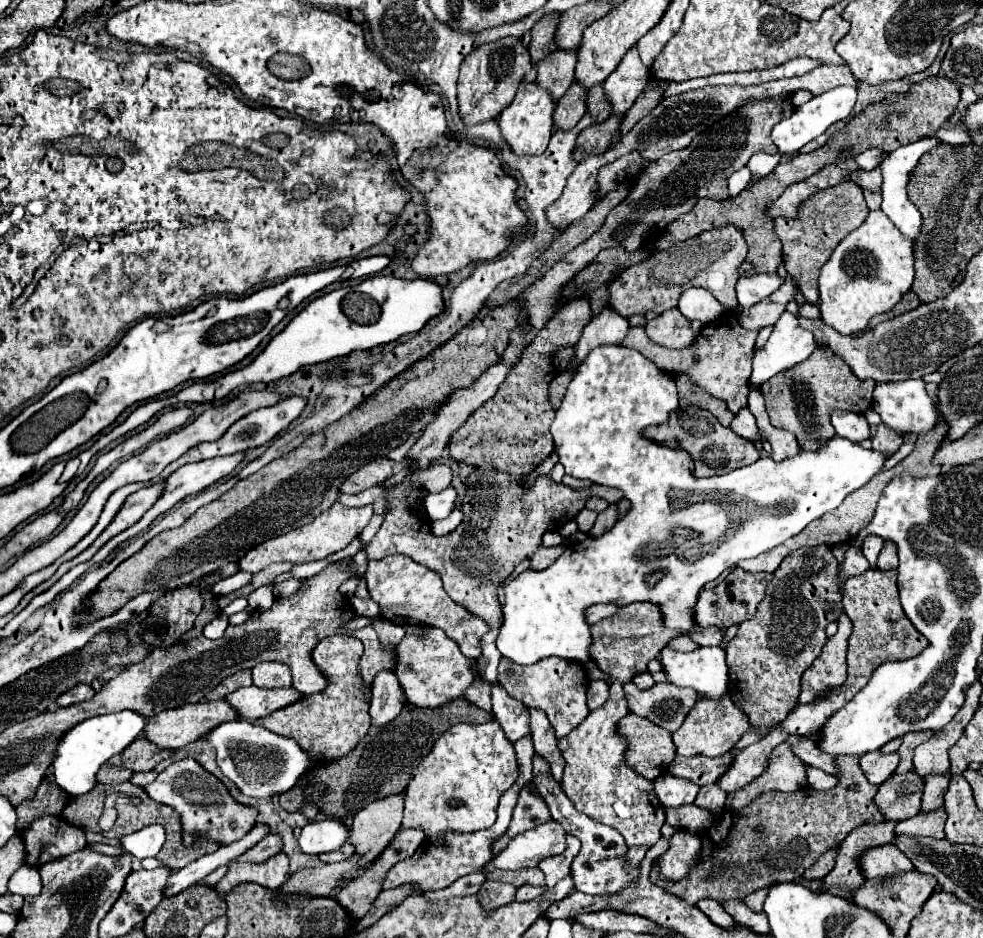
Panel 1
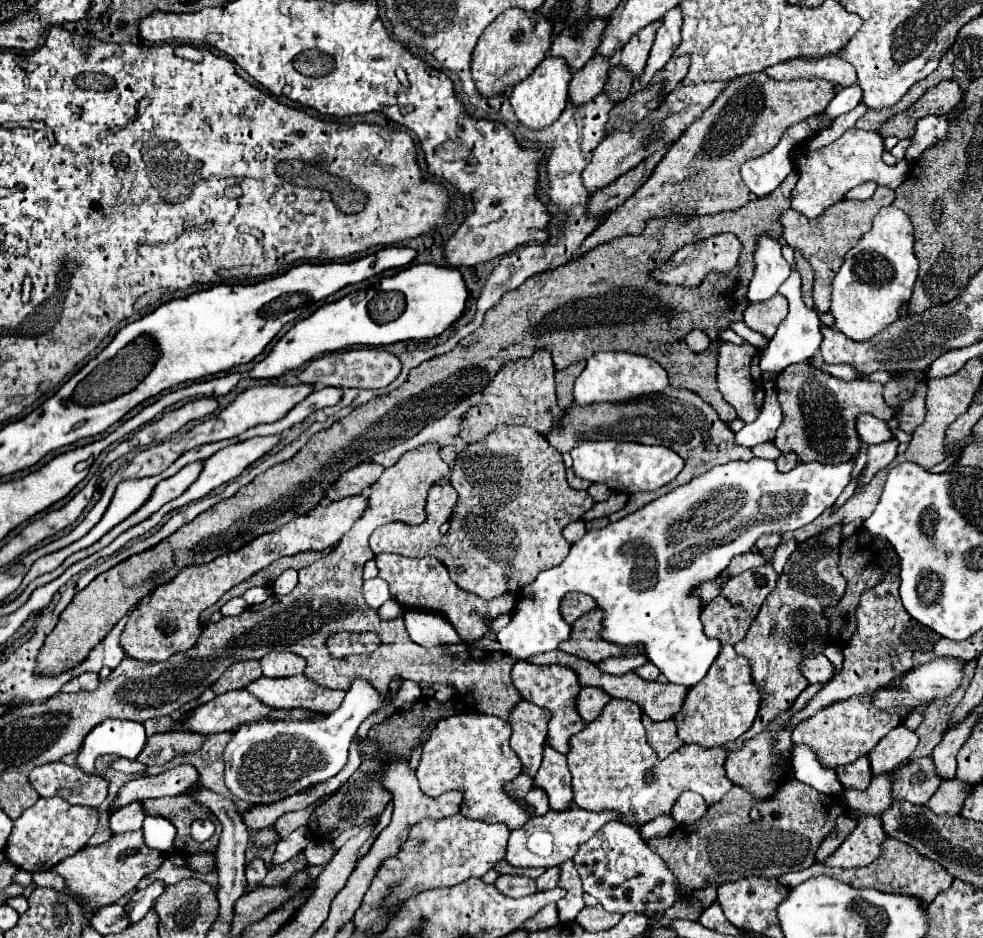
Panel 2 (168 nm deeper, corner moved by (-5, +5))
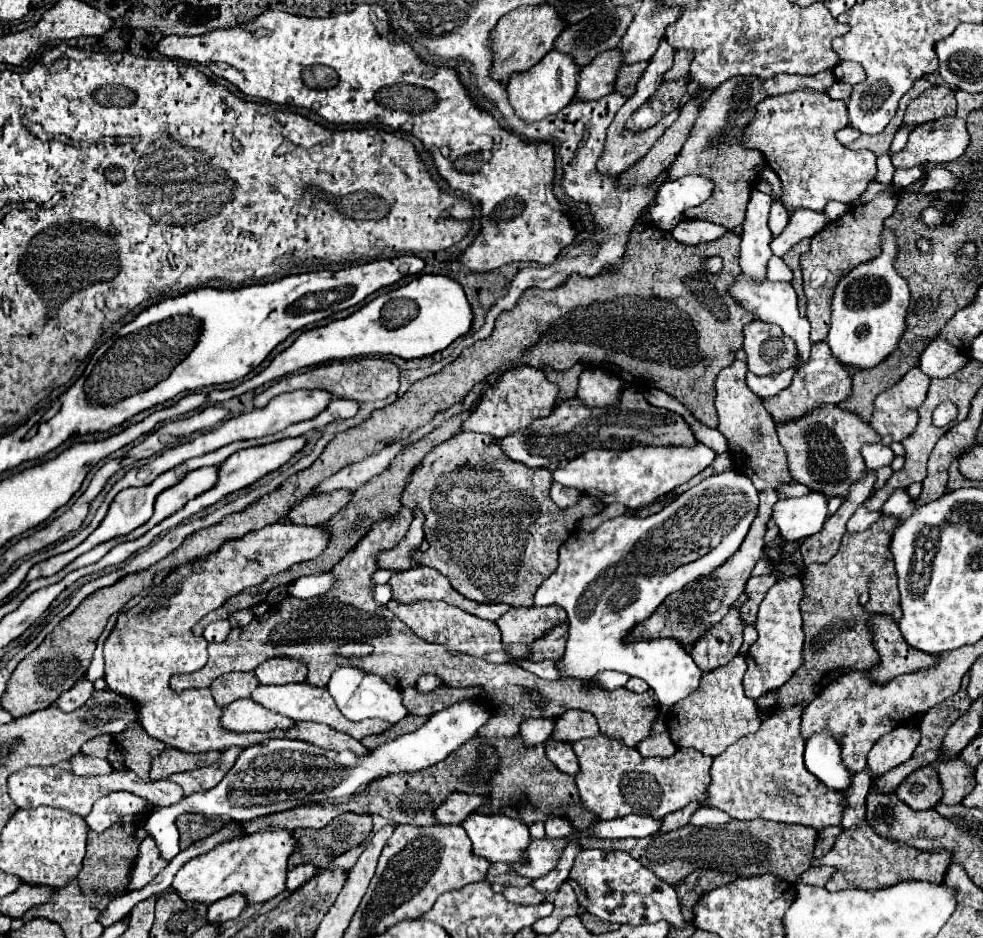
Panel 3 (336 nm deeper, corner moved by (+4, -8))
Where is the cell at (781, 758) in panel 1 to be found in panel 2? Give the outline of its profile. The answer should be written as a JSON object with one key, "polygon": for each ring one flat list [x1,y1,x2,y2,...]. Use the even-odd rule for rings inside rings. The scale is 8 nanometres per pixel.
{"polygon":[[872,694,854,696,848,700,836,702,820,710,816,716,800,722,792,732,792,742,810,746,810,750,818,756,822,766,836,768,840,764,850,764,850,762,856,762,860,756,866,756,880,742,880,738,886,736,896,726,900,726,906,716,908,712,898,708,892,708,888,712,874,710]]}

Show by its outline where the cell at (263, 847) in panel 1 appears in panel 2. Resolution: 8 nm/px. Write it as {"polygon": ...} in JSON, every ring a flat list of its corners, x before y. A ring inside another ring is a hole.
{"polygon":[[254,858,254,860,246,866,246,884,248,884,246,892,252,890,252,888,256,888,258,882,260,882,264,876,266,876,266,866,264,866,262,858]]}

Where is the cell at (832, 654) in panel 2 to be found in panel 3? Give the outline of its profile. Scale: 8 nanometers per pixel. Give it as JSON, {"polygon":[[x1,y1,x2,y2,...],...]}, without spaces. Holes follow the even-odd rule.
{"polygon":[[801,705,771,713,761,723,757,733,741,737,725,753,715,757,711,765,713,781,707,787,705,803,689,803,689,807,683,807,683,811,669,813,663,819,661,833,687,825,693,811,703,805,721,809,733,819,799,823,817,831,831,825,841,825,841,811,845,811,845,799,841,799,841,791,825,787,803,765,805,739,801,737,801,713]]}

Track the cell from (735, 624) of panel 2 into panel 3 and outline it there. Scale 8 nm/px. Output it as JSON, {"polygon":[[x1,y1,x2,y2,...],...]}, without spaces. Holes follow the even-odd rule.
{"polygon":[[745,595,731,607,729,615,717,625,711,627,691,649,689,655,695,659,697,667,703,673,715,671,721,665,727,665,739,651,743,641,743,623,739,615,739,607,745,603]]}

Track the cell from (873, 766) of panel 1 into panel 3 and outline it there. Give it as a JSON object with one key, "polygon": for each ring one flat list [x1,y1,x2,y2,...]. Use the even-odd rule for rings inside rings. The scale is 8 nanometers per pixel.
{"polygon":[[905,725,883,735,869,751,867,759,869,771,873,771,875,775,883,775,893,767,905,763,907,759,911,759,915,747,919,745,919,739,921,739,919,729,911,729]]}

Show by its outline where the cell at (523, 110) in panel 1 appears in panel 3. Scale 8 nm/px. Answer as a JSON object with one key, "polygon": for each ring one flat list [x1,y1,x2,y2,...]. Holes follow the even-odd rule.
{"polygon":[[553,49,531,69,511,75,511,79,507,81,507,93,517,117,525,121,537,121,561,111,561,107,569,105,575,99,577,73,579,73,579,67,575,65,573,55]]}

